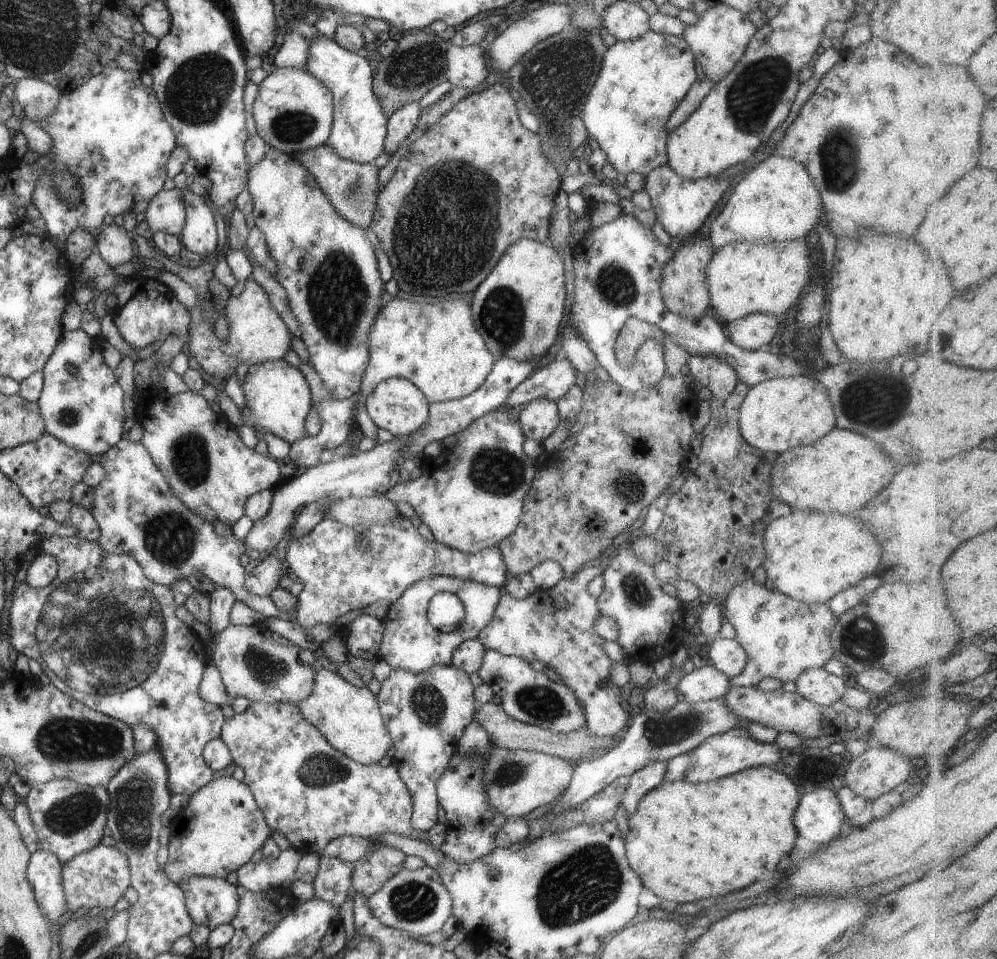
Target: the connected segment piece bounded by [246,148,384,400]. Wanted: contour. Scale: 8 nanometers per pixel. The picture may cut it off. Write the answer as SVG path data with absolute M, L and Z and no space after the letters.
M268 148L263 158L249 168L246 189L252 198L254 224L265 236L269 254L277 263L274 279L285 289L294 319L299 323L299 338L309 353L309 365L330 392L329 397L341 400L359 390L369 358L369 329L383 304L381 289L384 282L379 278L373 243L367 239L367 230L353 226L339 216L316 182L305 183L307 174L308 170L292 155Z

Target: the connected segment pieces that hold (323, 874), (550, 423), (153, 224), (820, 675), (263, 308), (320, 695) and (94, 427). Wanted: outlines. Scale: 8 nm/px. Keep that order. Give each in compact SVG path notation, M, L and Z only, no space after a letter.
M318 857L318 867L312 882L312 898L328 902L339 909L353 884L351 874L354 866L354 863L340 861L334 857Z
M535 399L526 402L518 415L518 423L525 438L542 442L558 424L556 402Z
M173 187L159 190L149 201L141 217L153 231L179 236L184 225L184 208L181 191Z
M823 667L807 669L794 680L796 693L809 702L828 705L840 699L845 687L850 683L849 677L829 674Z
M161 268L156 279L165 283L175 295L175 298L188 310L190 323L188 333L185 336L187 343L187 356L193 356L195 362L204 370L205 374L226 379L231 368L235 369L239 362L245 361L252 365L263 361L282 359L285 353L291 349L291 334L278 312L271 306L267 293L251 278L245 278L244 288L237 296L229 296L223 309L225 320L229 323L228 334L225 340L218 340L213 333L213 327L209 326L203 318L197 302L196 291L177 275L169 273Z
M329 669L316 670L311 694L300 700L296 707L302 717L312 724L335 750L362 765L379 762L392 745L389 731L380 715L376 696L370 693L366 686L351 686Z
M82 329L62 331L53 352L40 371L43 382L36 403L40 407L45 433L62 440L67 446L86 452L88 456L103 454L122 438L123 423L126 420L121 405L123 390L115 381L112 370L103 363L101 354L95 350L91 337Z

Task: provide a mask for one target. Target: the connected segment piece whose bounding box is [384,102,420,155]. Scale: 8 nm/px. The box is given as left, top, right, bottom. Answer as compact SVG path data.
M417 102L407 103L395 111L386 120L386 135L384 138L384 153L392 155L401 142L415 130L420 108Z

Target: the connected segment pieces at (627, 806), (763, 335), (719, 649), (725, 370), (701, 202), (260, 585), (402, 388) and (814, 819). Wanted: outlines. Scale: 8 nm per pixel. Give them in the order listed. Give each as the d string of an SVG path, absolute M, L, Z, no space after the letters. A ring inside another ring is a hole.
M651 761L629 776L620 802L627 813L627 818L636 809L641 796L664 780L666 764L667 761Z
M749 313L727 323L725 333L735 346L747 350L762 350L777 328L777 318L765 313Z
M715 638L709 641L707 662L729 678L737 676L747 662L745 651L735 642L735 639Z
M691 355L686 364L692 378L705 384L712 396L721 400L739 381L736 372L727 363L713 355Z
M669 166L655 167L645 176L644 190L650 198L655 219L664 231L674 240L691 239L699 230L703 220L707 218L715 202L721 198L722 192L727 190L733 177L721 179L719 177L705 177L704 179L689 180L677 176Z
M273 554L268 555L257 563L247 573L243 586L254 595L267 597L278 586L280 578L287 574L288 568L284 562L279 561Z
M389 377L380 381L366 396L364 406L369 418L377 428L387 430L394 437L417 431L428 419L428 400L410 380Z
M817 788L798 798L792 823L801 838L821 846L838 834L843 817L835 790Z

